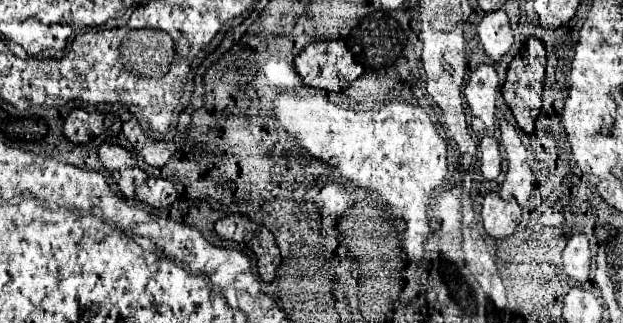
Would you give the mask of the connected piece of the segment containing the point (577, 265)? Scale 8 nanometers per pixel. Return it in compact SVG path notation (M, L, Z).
M576 233L570 237L562 251L562 263L566 275L574 283L586 283L588 281L588 271L590 271L590 249L588 249L588 237L586 233Z

